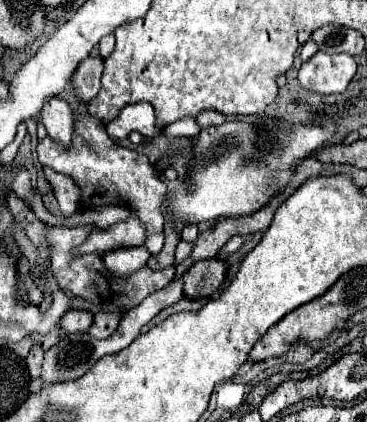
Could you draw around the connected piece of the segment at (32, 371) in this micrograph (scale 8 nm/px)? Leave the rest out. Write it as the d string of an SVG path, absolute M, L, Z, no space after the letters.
M34 344L25 359L30 378L37 379L40 377L43 358L44 350L40 345Z

